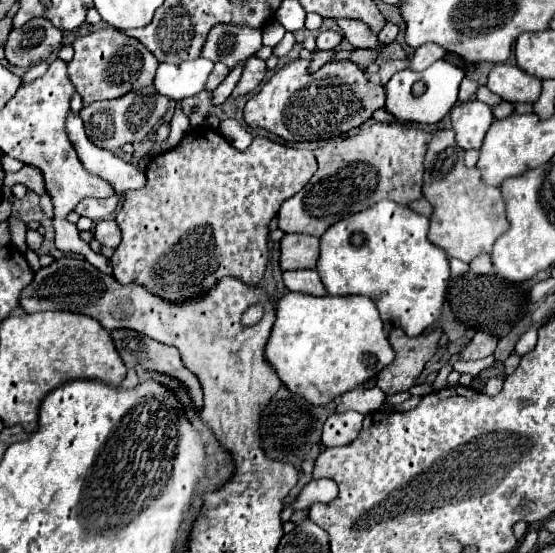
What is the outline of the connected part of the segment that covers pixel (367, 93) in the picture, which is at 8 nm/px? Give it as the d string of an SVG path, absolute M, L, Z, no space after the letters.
M299 58L299 60L293 60L293 62L285 64L285 66L247 102L247 106L245 106L245 110L243 110L243 118L245 118L245 122L247 122L251 128L263 128L263 130L267 130L267 132L271 132L271 134L275 134L275 136L287 140L287 142L313 142L313 140L325 140L325 138L333 138L333 136L345 134L345 132L349 132L349 130L361 126L363 122L367 122L367 120L371 118L371 114L373 114L377 108L383 108L383 106L385 106L385 88L379 86L379 84L369 82L367 76L363 74L363 70L357 68L357 64L353 64L353 62L349 62L349 60L343 60L343 62L329 62L329 64L325 64L321 70L317 70L315 74L309 74L309 72L307 72L309 62L311 62L311 60Z

